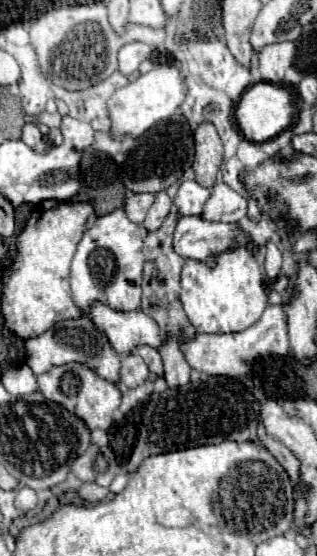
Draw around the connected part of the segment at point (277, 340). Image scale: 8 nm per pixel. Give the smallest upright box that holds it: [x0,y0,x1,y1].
[182,306,290,376]

